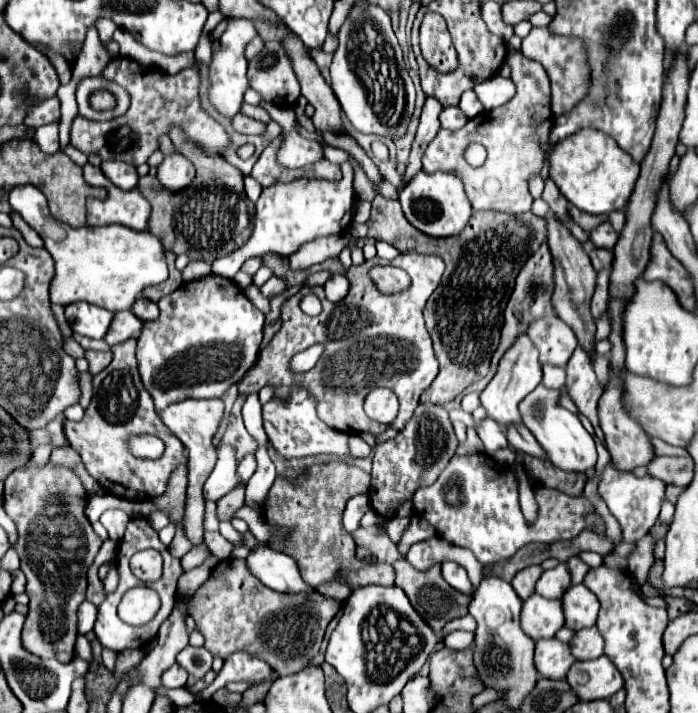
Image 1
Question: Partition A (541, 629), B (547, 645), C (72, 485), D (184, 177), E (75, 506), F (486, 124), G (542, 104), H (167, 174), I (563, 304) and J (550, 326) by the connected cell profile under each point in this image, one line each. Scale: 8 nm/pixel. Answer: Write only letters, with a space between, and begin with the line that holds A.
A
B
C E
D H
F G
I
J

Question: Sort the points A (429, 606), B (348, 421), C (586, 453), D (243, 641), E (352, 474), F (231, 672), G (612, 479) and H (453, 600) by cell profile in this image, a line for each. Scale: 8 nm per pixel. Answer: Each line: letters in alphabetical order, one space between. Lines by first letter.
A H
B
C
D
E
F
G

